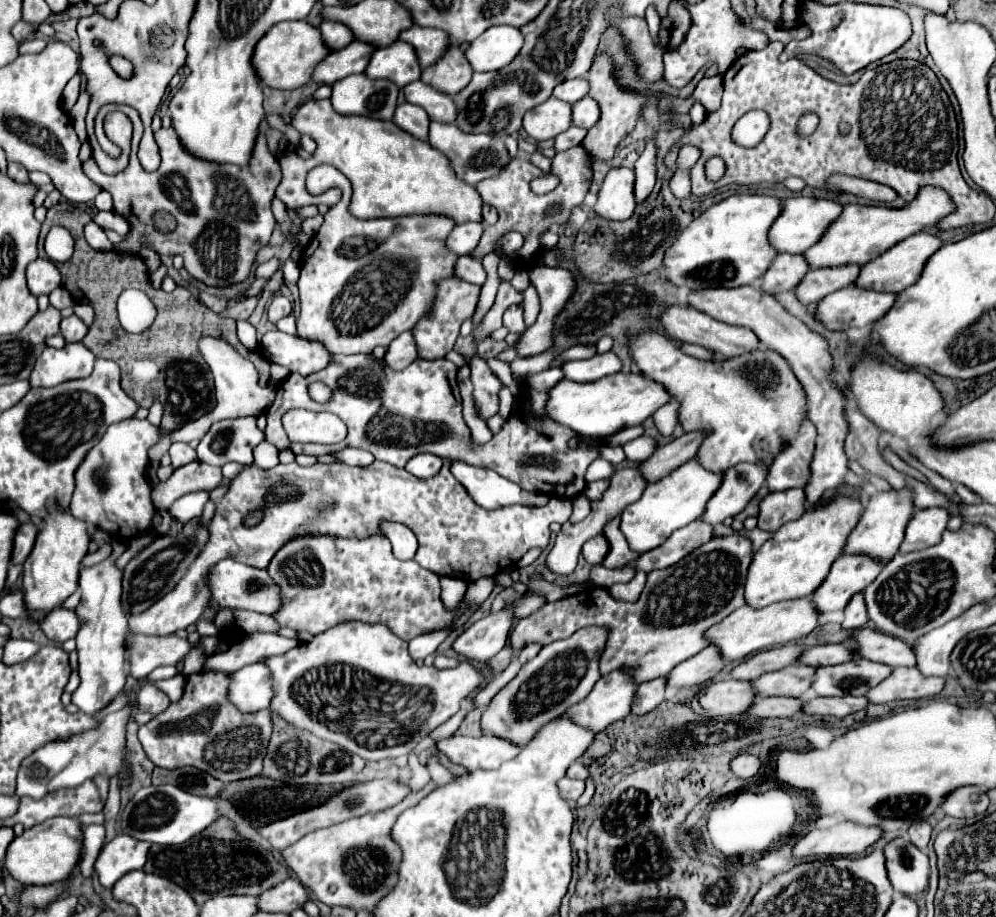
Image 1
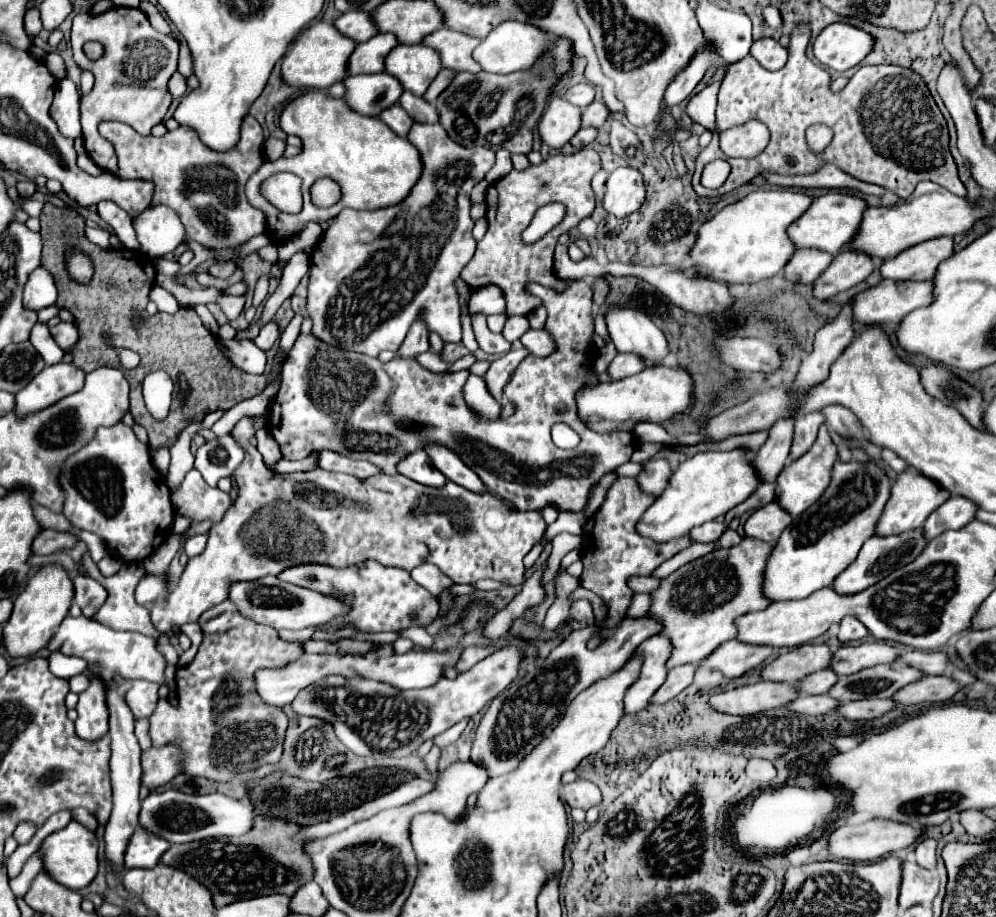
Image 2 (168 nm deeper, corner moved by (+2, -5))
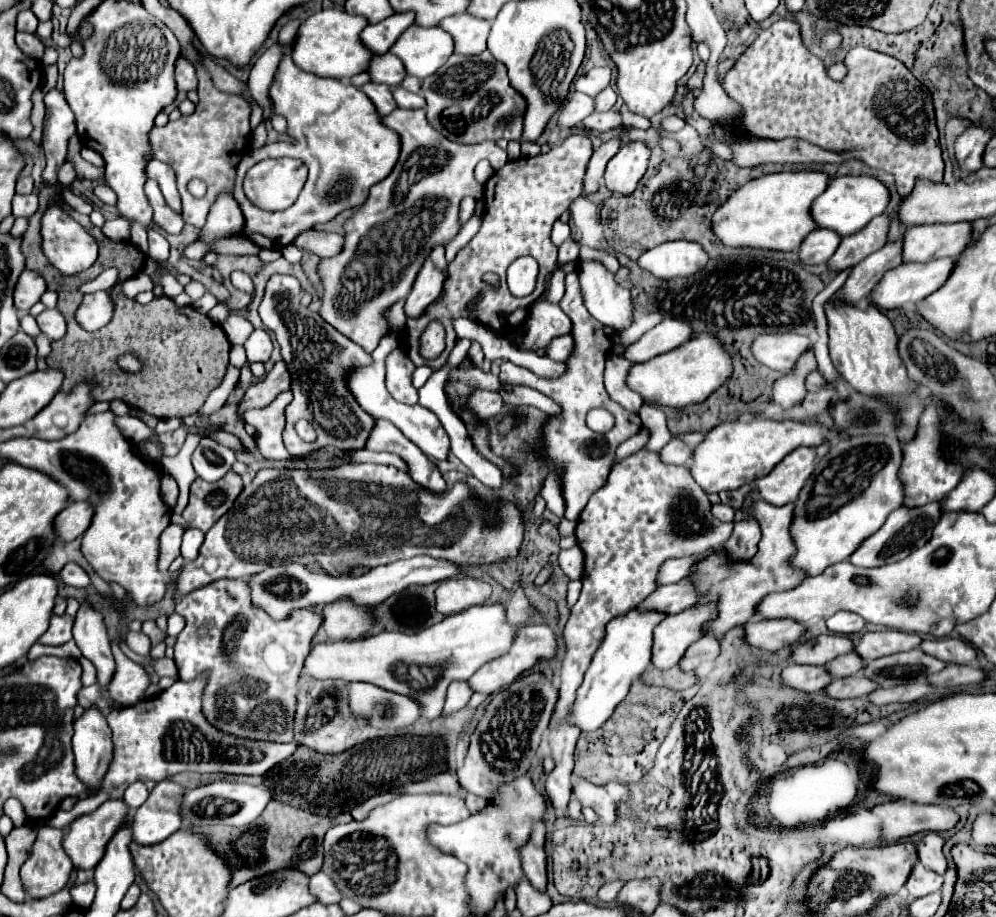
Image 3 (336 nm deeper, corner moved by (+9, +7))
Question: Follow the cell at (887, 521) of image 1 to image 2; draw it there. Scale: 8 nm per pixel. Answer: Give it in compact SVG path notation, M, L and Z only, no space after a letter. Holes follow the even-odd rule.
M907 466L907 470L897 474L895 478L895 484L891 488L891 498L877 524L877 536L901 534L905 530L919 528L929 518L929 514L935 508L939 508L947 498L949 498L947 490L943 490L941 486L935 486L935 482L931 482L929 478L923 478L923 474L919 474L919 470L915 470L913 466Z

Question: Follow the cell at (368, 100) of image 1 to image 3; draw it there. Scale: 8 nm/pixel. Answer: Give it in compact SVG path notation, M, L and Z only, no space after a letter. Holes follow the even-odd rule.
M386 52L382 56L372 56L372 60L368 62L366 72L370 76L370 82L386 84L390 88L398 86L406 76L404 64L390 52Z

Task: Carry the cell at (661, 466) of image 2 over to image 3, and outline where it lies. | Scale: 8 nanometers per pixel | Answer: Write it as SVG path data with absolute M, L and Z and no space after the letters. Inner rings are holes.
M672 440L668 442L662 450L660 450L660 460L664 464L676 464L676 466L686 466L688 458L692 456L692 448L686 446L680 440Z

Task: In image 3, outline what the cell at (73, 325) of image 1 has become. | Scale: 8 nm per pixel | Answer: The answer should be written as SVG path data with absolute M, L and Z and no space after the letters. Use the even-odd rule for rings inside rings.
M44 310L42 314L36 316L36 322L50 340L60 340L66 334L64 316L58 310Z

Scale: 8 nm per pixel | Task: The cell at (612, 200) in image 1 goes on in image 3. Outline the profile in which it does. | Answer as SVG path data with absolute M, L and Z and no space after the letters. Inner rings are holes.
M628 142L608 162L604 180L610 192L630 196L646 172L650 150L642 142Z

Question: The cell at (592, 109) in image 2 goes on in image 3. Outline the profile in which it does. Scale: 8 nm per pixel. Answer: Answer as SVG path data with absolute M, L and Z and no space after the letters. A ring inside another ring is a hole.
M612 86L604 88L604 90L594 98L594 110L596 110L596 112L606 112L606 110L610 110L610 108L614 106L616 98L618 98L618 94L616 94L616 90L614 90Z

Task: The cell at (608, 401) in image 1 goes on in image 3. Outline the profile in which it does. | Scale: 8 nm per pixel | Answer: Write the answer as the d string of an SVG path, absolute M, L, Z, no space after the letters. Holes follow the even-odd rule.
M700 334L682 346L664 352L648 362L634 364L628 370L626 386L642 396L644 402L656 404L660 408L684 408L690 404L704 402L718 386L728 380L732 372L732 362L728 362L728 354L724 354L724 346L716 342L716 338L708 338L708 334Z

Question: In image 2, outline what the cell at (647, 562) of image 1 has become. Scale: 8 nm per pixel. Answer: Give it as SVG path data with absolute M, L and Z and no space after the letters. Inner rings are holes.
M711 520L711 522L705 522L697 528L693 528L691 536L695 538L695 542L715 542L725 530L727 530L727 526L723 522Z

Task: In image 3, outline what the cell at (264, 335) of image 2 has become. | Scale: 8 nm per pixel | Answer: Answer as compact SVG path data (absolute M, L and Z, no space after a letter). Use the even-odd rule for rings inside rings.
M254 330L250 338L244 342L248 362L266 362L272 352L272 340L266 330Z

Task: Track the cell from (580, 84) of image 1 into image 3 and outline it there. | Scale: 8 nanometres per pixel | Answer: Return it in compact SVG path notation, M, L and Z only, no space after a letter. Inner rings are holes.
M592 68L584 74L578 74L572 82L574 90L584 92L588 96L596 96L600 90L604 90L610 84L610 68Z

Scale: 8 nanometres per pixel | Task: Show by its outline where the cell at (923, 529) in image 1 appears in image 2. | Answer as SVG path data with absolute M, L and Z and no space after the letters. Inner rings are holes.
M951 496L943 506L939 506L923 524L925 538L937 538L945 530L959 530L975 520L979 506L975 502L967 502L967 498Z

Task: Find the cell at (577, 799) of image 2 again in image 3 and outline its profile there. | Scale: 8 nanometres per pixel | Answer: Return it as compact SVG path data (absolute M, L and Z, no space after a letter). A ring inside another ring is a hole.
M580 778L574 786L572 786L572 796L582 804L582 806L590 806L604 824L612 824L616 820L616 802L608 796L608 792L596 784L592 784L590 780Z

